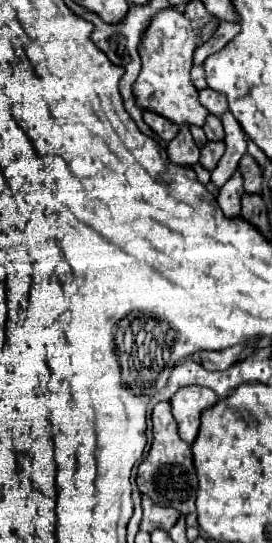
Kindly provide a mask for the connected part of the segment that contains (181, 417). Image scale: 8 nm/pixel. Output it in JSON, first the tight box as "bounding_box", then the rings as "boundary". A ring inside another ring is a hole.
{"bounding_box":[169,386,217,444],"boundary":[[[185,386],[173,394],[169,404],[179,424],[179,434],[187,444],[193,444],[197,436],[201,410],[213,406],[217,400],[217,394],[205,386]]]}

